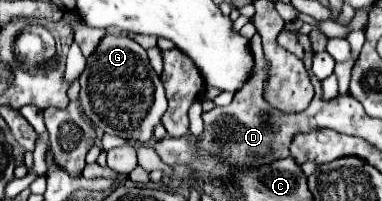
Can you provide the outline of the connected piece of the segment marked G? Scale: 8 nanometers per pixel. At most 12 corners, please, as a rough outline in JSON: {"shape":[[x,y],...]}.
{"shape":[[108,33],[69,100],[142,145],[166,111],[162,81],[128,35]]}

